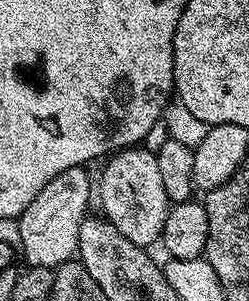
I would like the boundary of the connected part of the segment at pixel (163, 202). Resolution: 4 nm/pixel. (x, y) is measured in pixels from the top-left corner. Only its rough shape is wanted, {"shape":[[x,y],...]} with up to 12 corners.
{"shape":[[134,145],[101,171],[100,208],[127,241],[160,240],[171,206],[156,154]]}

